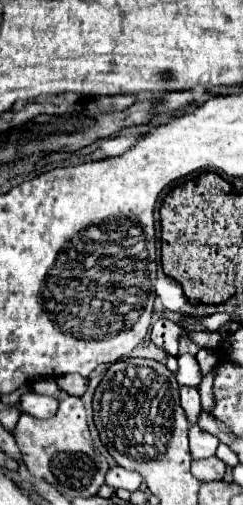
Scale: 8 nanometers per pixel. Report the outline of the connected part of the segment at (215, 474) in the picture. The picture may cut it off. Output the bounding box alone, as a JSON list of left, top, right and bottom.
[191,456,227,482]

